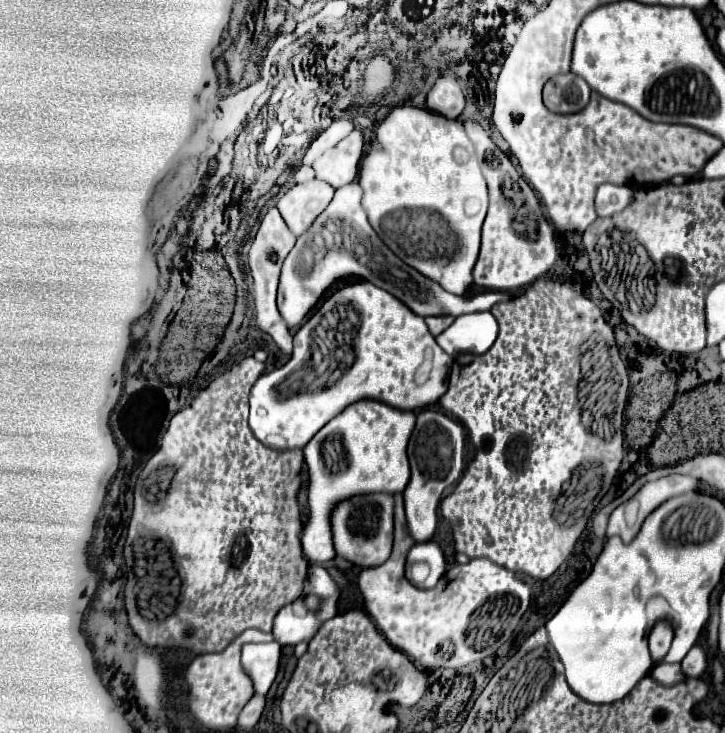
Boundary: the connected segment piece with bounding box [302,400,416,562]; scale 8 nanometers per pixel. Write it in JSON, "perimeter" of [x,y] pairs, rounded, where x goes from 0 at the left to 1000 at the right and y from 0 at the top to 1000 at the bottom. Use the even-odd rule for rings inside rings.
{"perimeter":[[[497,546],[480,554],[474,562],[469,562],[463,570],[458,570],[441,589],[436,589],[436,595],[425,603],[425,608],[419,608],[417,617],[419,617],[419,630],[425,636],[428,704],[417,723],[417,748],[425,764],[450,767],[461,761],[461,742],[455,729],[455,696],[461,696],[461,690],[466,690],[472,679],[486,679],[494,674],[516,674],[516,671],[549,674],[560,666],[566,655],[561,608],[571,576],[574,576],[571,562],[554,562],[549,557],[516,546]]]}

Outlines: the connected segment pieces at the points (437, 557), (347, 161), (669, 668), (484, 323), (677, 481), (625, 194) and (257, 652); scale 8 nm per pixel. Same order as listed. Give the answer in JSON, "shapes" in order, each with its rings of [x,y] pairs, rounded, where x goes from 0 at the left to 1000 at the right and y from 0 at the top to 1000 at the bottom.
{"shapes":[[[[588,739],[588,742],[574,742],[566,753],[563,753],[563,764],[560,764],[560,783],[566,780],[566,775],[574,767],[588,767],[590,769],[590,786],[585,794],[571,794],[577,802],[599,802],[601,794],[610,789],[612,778],[615,778],[615,767],[610,759],[610,750],[604,742],[599,739]]],[[[488,177],[433,221],[436,243],[452,248],[461,256],[483,251],[494,243],[499,213],[502,213],[502,183],[497,177]]],[[[913,906],[899,917],[899,922],[908,925],[908,930],[913,930],[913,933],[930,933],[938,925],[943,925],[938,906]]],[[[676,426],[637,428],[629,439],[604,456],[600,464],[604,472],[618,480],[654,480],[668,483],[687,458],[687,439]]],[[[938,647],[916,649],[910,655],[888,660],[877,677],[872,677],[866,685],[855,688],[844,698],[836,731],[839,734],[855,731],[861,739],[872,739],[897,698],[902,698],[921,679],[946,674],[952,668],[960,668],[963,663],[966,663],[966,658],[960,652],[938,649]]],[[[830,251],[822,262],[822,292],[825,295],[844,295],[855,286],[861,286],[874,267],[874,259],[869,254],[847,254],[847,251]]],[[[337,879],[334,881],[334,909],[350,930],[356,947],[367,947],[381,925],[386,906],[386,879]]]]}

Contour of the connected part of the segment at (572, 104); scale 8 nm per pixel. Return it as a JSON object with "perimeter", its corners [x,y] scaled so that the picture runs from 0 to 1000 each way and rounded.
{"perimeter":[[[792,98],[767,101],[750,115],[748,131],[756,150],[770,156],[792,156],[800,153],[814,134],[814,117],[806,106],[794,104]]]}

